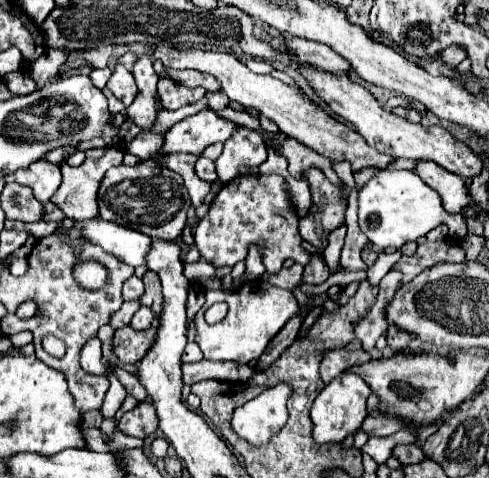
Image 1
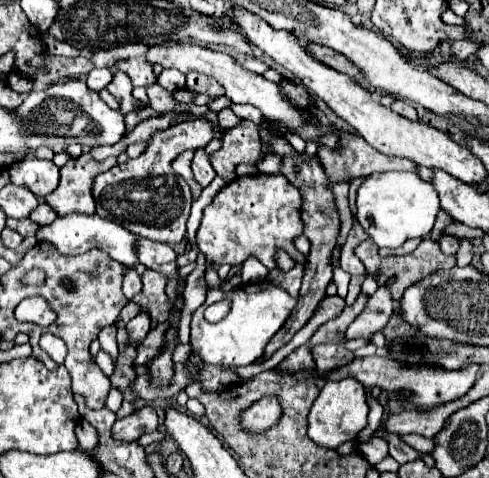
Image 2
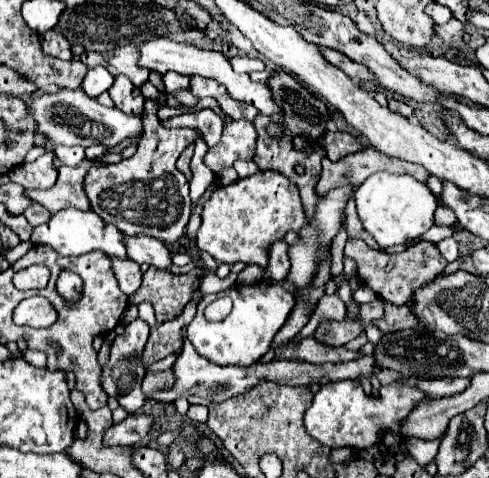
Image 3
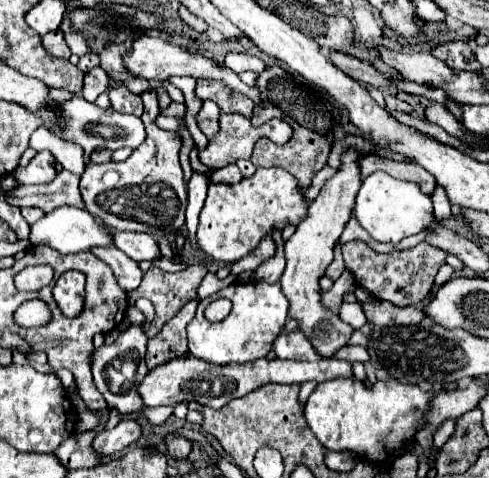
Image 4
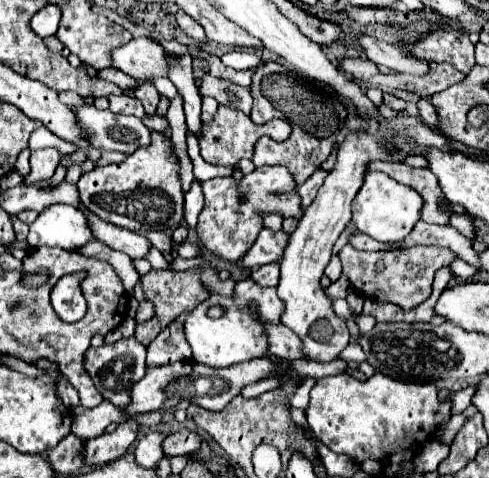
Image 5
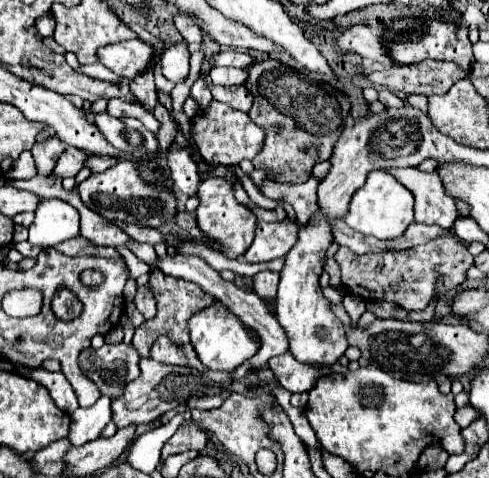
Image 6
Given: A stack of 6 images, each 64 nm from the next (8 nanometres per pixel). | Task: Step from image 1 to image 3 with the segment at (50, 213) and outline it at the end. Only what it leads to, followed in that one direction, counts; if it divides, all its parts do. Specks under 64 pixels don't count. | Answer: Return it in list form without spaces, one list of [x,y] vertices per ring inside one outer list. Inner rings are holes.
[[[32,204],[24,210],[24,216],[32,226],[40,226],[40,224],[44,224],[44,220],[48,220],[50,212],[46,208],[40,208],[40,204]]]

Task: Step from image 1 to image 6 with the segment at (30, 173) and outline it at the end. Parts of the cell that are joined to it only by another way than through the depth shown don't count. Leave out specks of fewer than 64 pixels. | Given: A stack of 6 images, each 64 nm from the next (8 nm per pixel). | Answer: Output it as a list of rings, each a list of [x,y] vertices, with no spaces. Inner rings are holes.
[[[50,136],[44,142],[36,142],[32,146],[32,154],[34,154],[34,160],[36,160],[38,174],[48,176],[64,150],[66,150],[66,144],[58,136]]]

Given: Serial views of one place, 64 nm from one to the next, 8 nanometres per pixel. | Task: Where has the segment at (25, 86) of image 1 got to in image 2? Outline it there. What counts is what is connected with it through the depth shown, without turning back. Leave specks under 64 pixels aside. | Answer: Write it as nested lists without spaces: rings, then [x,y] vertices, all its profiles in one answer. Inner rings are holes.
[[[12,72],[12,76],[8,76],[8,86],[12,88],[12,90],[16,90],[16,92],[30,92],[32,90],[32,82],[24,76],[18,76],[18,72]]]

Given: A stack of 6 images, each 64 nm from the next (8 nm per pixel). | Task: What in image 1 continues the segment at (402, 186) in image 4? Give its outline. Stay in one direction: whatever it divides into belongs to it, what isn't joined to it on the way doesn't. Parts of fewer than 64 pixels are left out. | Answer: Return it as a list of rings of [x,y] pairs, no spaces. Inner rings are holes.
[[[410,170],[376,172],[358,192],[358,218],[360,228],[364,230],[368,240],[380,248],[400,248],[410,240],[424,238],[440,222],[448,224],[450,236],[454,240],[462,240],[466,236],[464,218],[444,212],[440,196],[428,184],[424,184],[418,174]]]

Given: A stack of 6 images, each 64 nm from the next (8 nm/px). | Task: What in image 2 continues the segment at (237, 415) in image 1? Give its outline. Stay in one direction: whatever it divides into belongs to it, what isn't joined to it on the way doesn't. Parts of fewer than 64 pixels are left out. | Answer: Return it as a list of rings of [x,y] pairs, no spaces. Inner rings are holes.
[[[262,398],[260,402],[252,404],[244,416],[242,416],[242,424],[244,428],[248,428],[250,432],[264,432],[264,428],[270,428],[272,424],[276,424],[276,420],[280,420],[280,402],[278,398]]]

